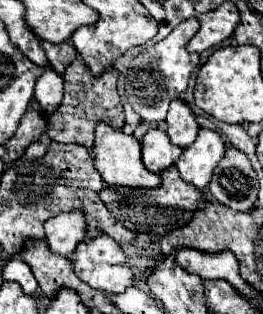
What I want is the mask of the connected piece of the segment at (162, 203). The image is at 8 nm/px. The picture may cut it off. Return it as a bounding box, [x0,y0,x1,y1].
[101,166,207,236]

